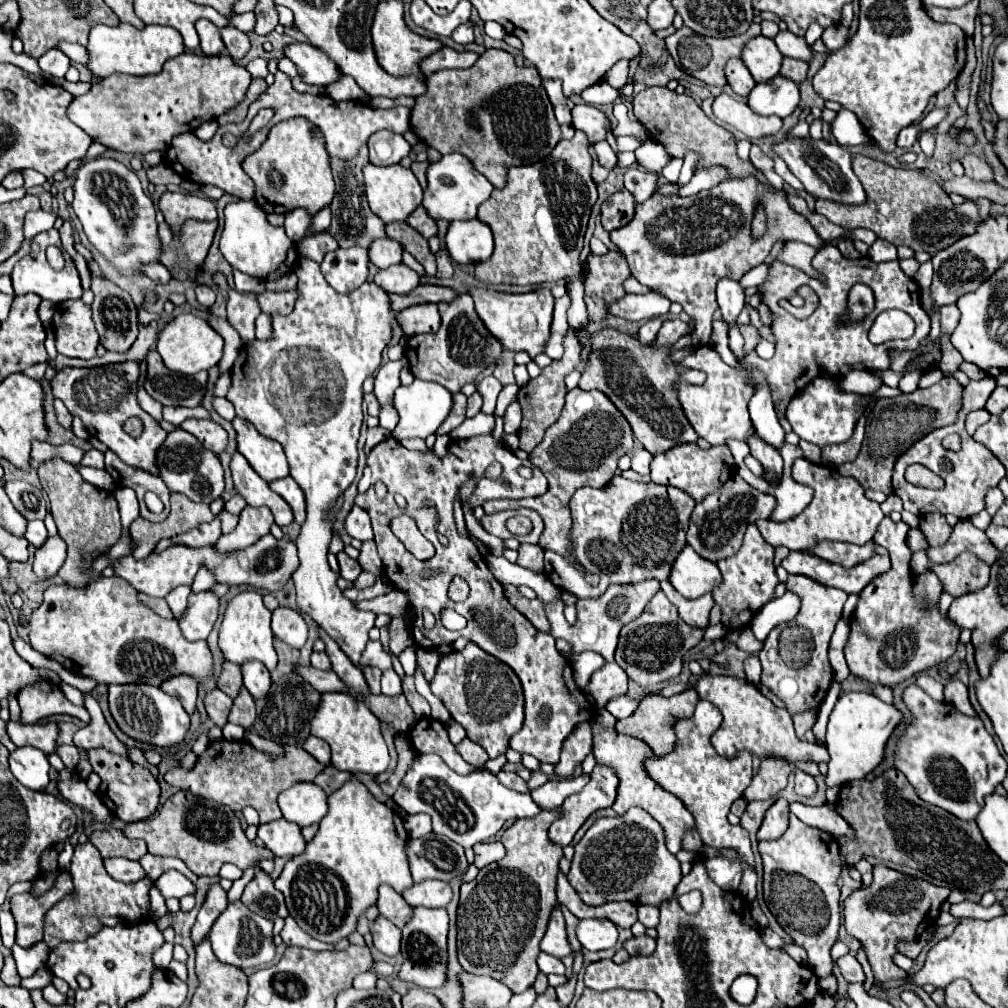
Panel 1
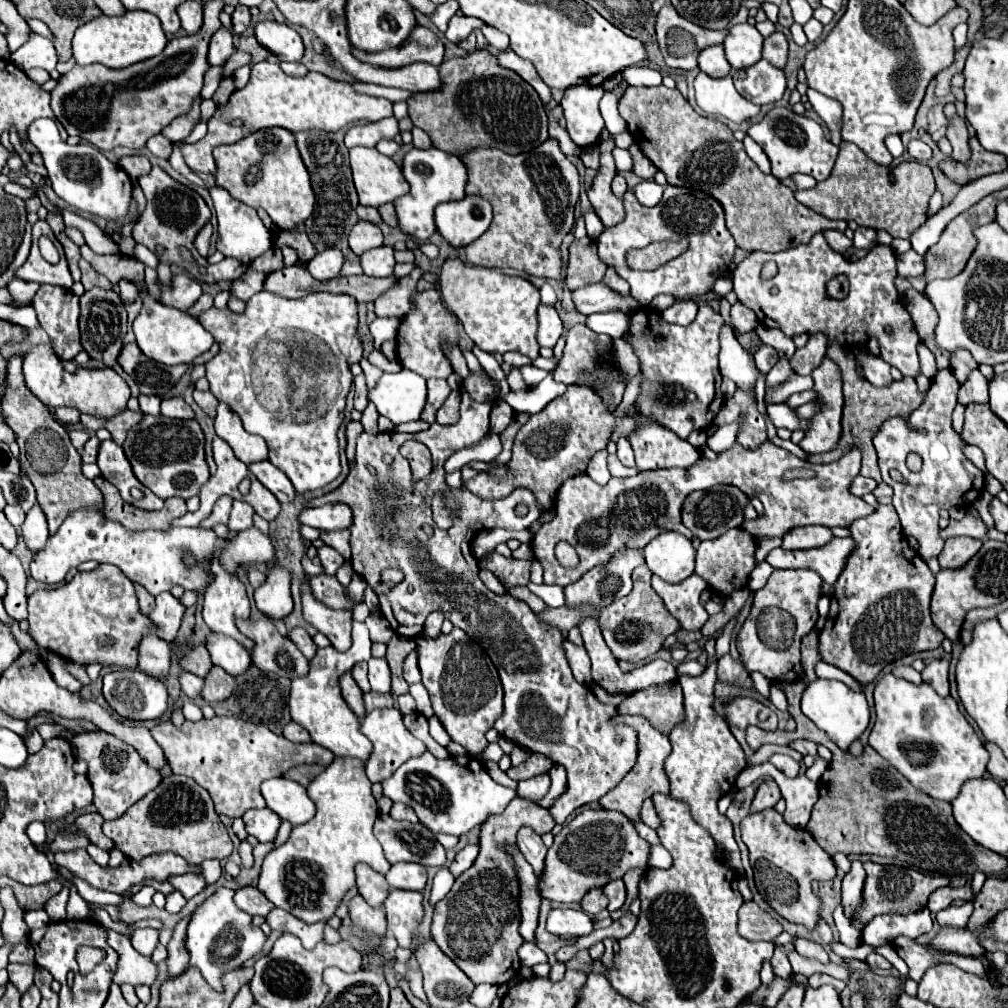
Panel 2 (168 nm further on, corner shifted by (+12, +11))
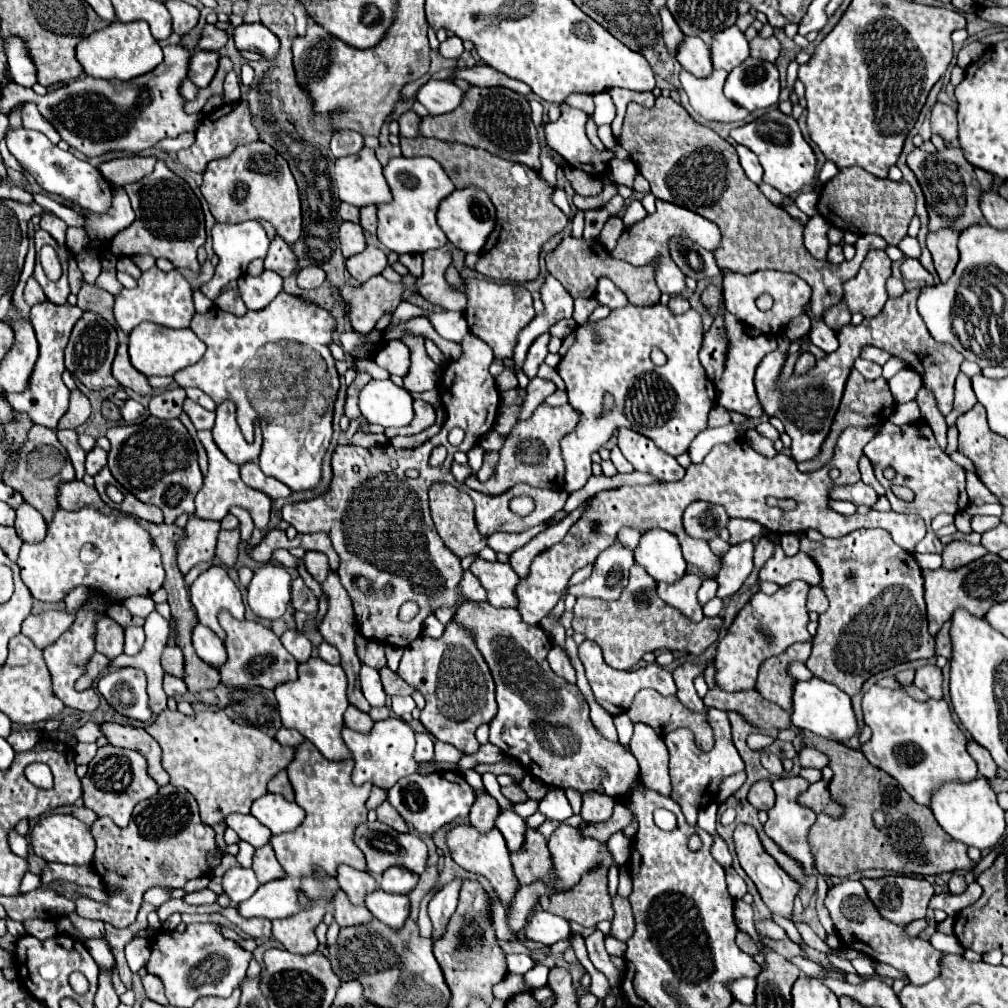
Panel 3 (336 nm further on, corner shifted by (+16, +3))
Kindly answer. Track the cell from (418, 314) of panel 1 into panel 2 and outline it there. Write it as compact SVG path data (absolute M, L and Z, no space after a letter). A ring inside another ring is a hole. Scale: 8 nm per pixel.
M416 268L412 274L400 278L396 284L396 290L388 290L388 294L382 294L374 306L376 306L376 316L386 316L386 318L404 318L412 308L412 294L416 294L416 284L422 276L422 270Z

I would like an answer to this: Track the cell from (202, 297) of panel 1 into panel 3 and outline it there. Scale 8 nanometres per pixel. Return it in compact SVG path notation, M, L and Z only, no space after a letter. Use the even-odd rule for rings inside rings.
M152 266L150 270L142 272L142 276L136 280L136 288L132 290L122 288L114 296L112 312L114 312L118 328L126 334L130 334L132 328L136 328L144 320L160 324L160 326L168 326L168 328L188 328L194 316L192 288L188 280L176 268L170 272L162 272L160 268Z

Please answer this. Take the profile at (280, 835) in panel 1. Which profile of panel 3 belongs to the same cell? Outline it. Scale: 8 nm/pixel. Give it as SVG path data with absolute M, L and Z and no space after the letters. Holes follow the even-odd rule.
M230 814L226 818L226 826L232 828L240 836L240 840L252 844L254 848L264 846L272 836L264 824L256 822L256 818L252 818L252 814Z

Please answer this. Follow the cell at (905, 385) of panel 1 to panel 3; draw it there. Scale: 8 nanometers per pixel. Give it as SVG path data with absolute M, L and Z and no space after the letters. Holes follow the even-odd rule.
M858 358L854 368L866 378L866 380L876 380L882 376L882 368L876 364L876 362L870 362L870 360L864 360L864 358Z

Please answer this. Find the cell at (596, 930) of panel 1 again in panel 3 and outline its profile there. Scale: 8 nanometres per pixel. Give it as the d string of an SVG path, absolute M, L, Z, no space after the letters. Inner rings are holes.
M540 908L528 916L524 926L524 936L544 946L552 946L558 940L568 938L568 934L570 934L570 924L564 918Z

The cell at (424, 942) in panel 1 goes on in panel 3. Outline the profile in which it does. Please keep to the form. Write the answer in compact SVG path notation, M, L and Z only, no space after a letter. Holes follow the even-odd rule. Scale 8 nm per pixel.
M376 888L374 892L366 894L364 904L374 914L374 918L392 928L404 926L410 914L410 900L406 894L388 894L382 888Z

